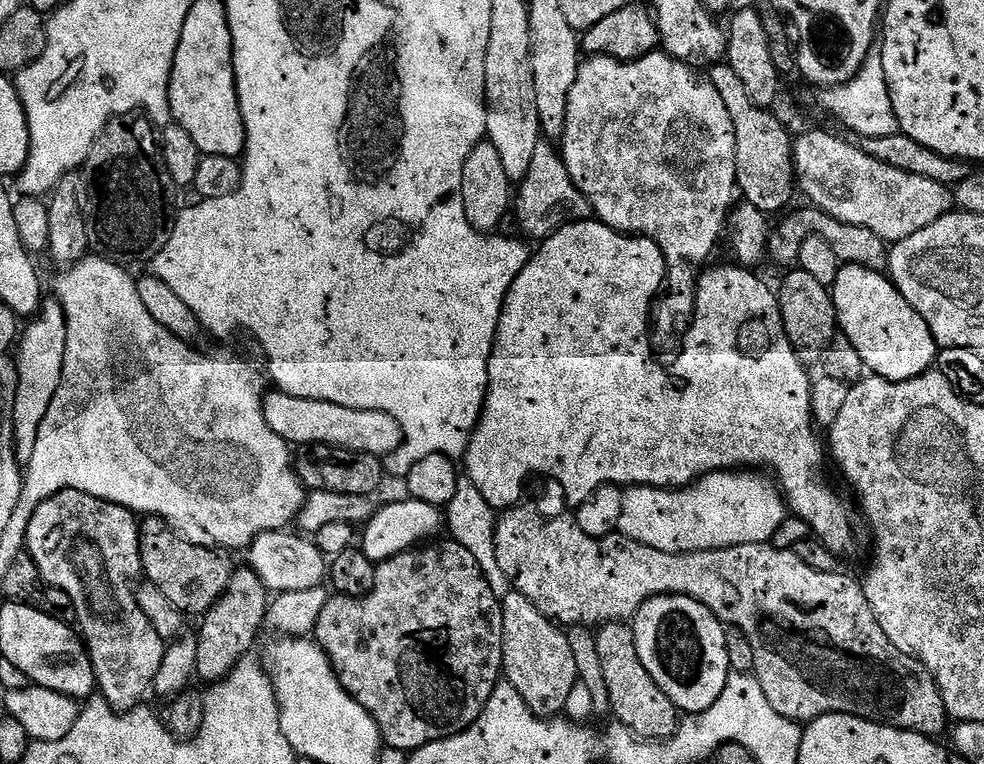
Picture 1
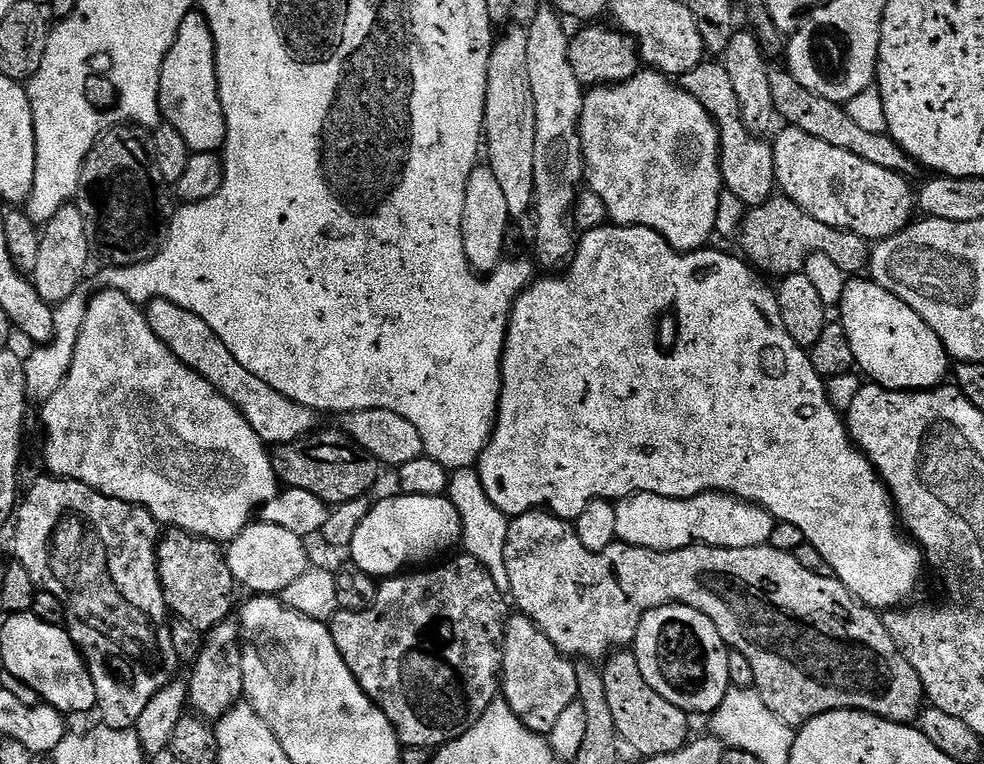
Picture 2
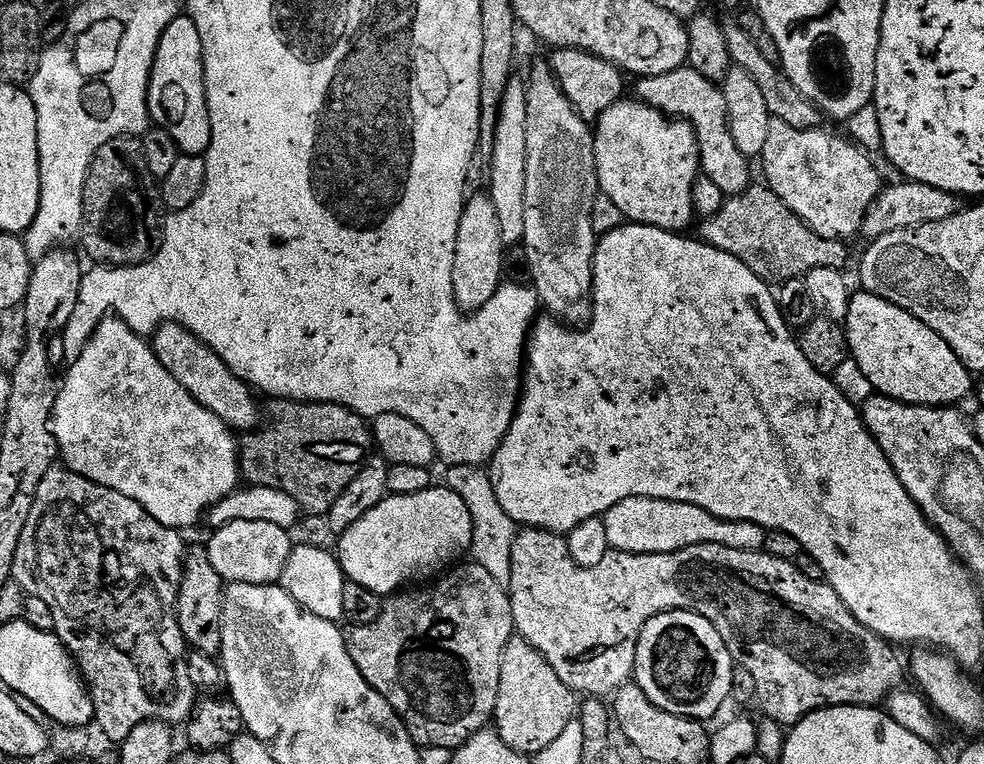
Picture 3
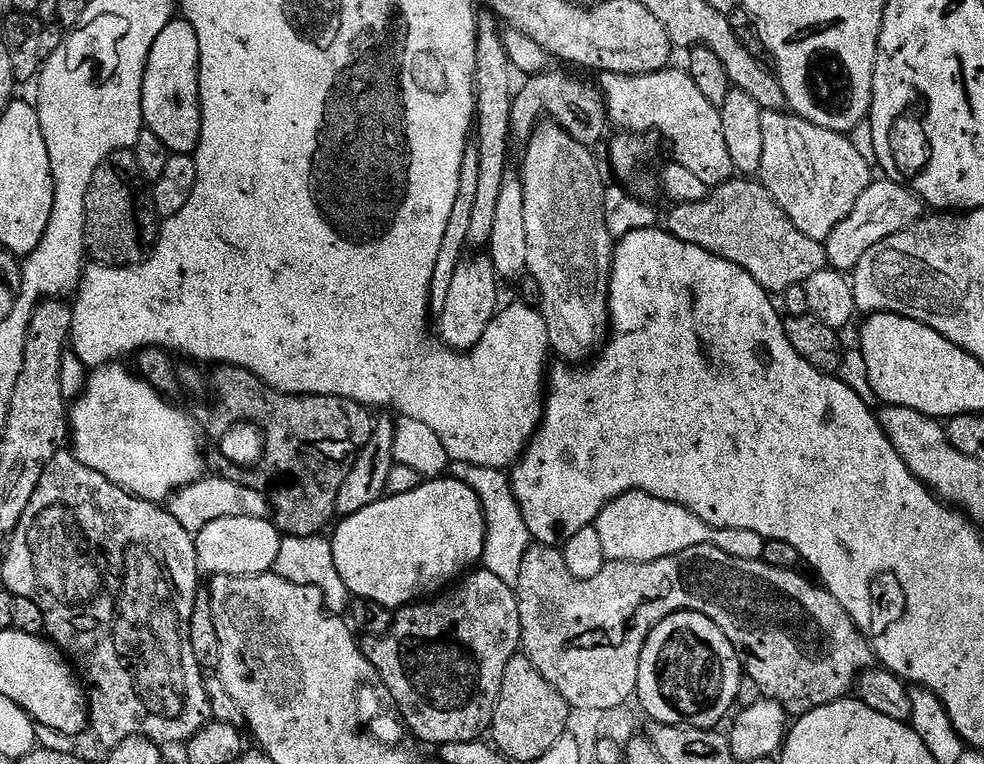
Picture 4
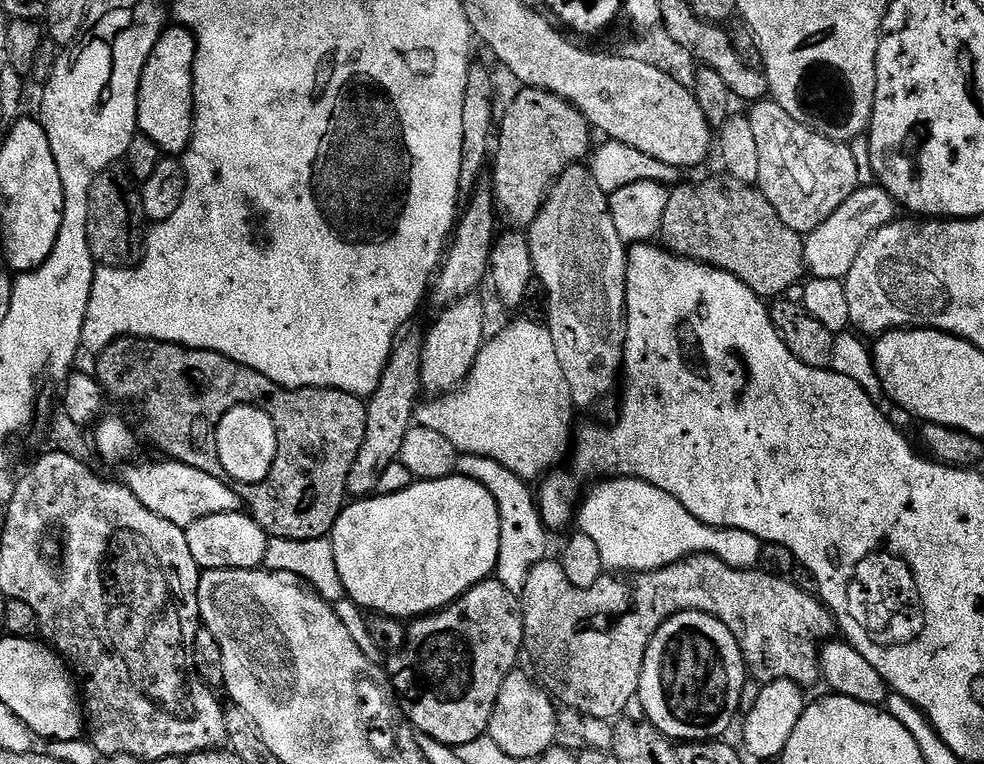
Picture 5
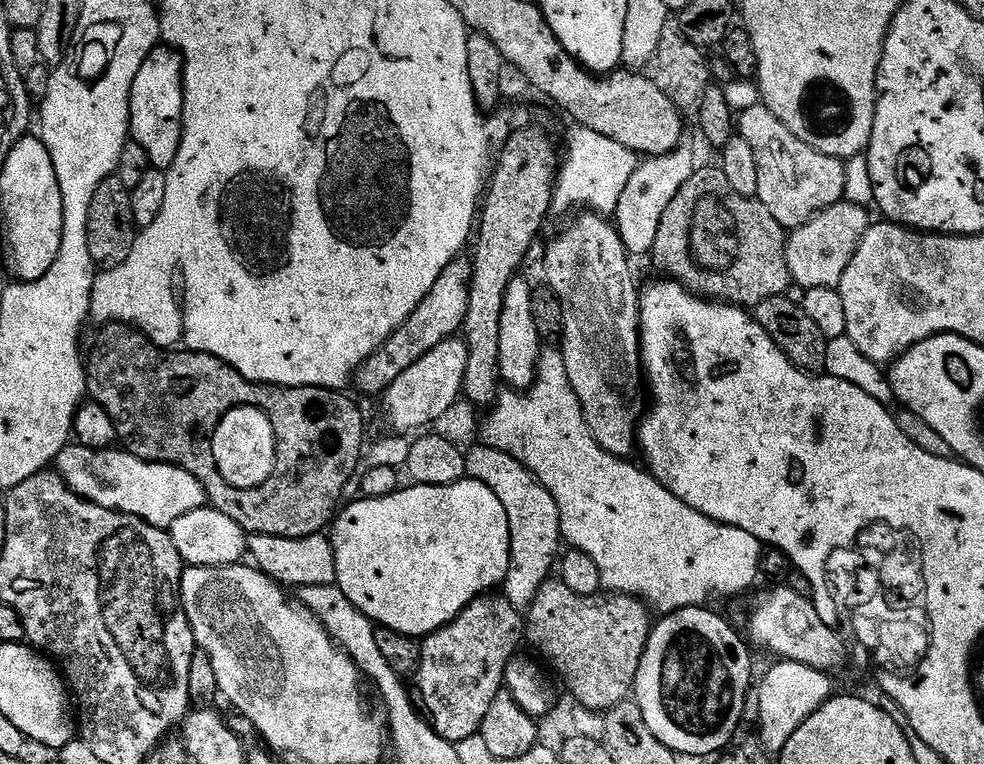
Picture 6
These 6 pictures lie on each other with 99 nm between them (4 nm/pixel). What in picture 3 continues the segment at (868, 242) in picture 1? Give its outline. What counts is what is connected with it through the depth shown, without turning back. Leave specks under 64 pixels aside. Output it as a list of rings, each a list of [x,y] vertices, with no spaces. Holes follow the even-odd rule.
[[[750,186],[742,194],[727,197],[722,210],[701,223],[704,225],[699,235],[705,244],[726,250],[726,254],[734,254],[734,258],[750,266],[756,277],[765,282],[803,278],[810,270],[819,268],[845,267],[849,247],[845,241],[822,238],[810,230],[810,226],[806,226],[802,218],[798,218],[798,214],[794,214],[771,188],[756,187]]]

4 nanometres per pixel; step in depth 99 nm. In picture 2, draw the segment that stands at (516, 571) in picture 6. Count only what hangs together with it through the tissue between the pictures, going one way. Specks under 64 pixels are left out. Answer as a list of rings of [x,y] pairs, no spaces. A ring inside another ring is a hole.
[[[475,467],[455,469],[449,475],[446,495],[454,510],[458,510],[463,551],[482,562],[500,592],[510,593],[510,574],[506,574],[506,538],[510,520],[502,510],[498,510],[498,506],[494,506],[494,502],[490,502],[486,490],[482,490],[479,471]]]

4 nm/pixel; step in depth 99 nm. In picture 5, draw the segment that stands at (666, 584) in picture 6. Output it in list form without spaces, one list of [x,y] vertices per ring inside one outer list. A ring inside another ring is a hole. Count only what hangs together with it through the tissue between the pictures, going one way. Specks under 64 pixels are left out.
[[[530,318],[523,319],[524,320],[520,320],[506,327],[493,339],[491,337],[484,344],[483,350],[479,352],[479,356],[475,360],[475,365],[472,367],[471,373],[465,380],[464,384],[455,390],[455,392],[444,393],[443,396],[425,401],[428,402],[425,405],[424,403],[419,405],[414,420],[419,427],[437,430],[438,434],[442,434],[447,441],[456,448],[457,453],[460,453],[461,455],[491,458],[494,462],[501,463],[502,466],[510,470],[511,473],[517,474],[517,476],[523,480],[536,482],[542,477],[545,477],[550,471],[553,471],[559,465],[557,463],[563,457],[564,459],[567,457],[572,446],[572,437],[574,434],[572,422],[574,420],[574,414],[576,414],[576,407],[573,402],[573,395],[570,394],[569,383],[566,381],[566,374],[563,373],[562,366],[559,365],[553,335],[550,334],[547,325]],[[608,478],[600,484],[588,497],[583,497],[582,503],[578,508],[578,525],[579,531],[586,534],[586,538],[598,546],[598,554],[602,554],[602,562],[605,569],[611,570],[616,574],[635,574],[637,572],[657,572],[660,568],[666,568],[671,564],[677,564],[680,560],[687,559],[688,556],[698,556],[707,554],[717,556],[721,562],[728,564],[732,568],[750,568],[755,569],[760,561],[760,551],[762,542],[754,534],[746,534],[742,530],[734,530],[733,528],[712,528],[709,524],[704,524],[698,518],[694,518],[694,514],[690,514],[690,510],[686,510],[686,506],[682,506],[682,502],[678,502],[678,498],[670,498],[670,494],[666,494],[666,490],[658,490],[658,486],[650,486],[650,482],[642,482],[641,480],[626,480],[623,478]]]

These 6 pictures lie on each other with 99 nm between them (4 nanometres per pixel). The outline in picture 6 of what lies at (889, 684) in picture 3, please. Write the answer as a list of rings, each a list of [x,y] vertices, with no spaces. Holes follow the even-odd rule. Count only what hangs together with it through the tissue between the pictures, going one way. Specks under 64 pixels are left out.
[[[559,578],[548,579],[538,590],[534,602],[526,609],[526,640],[529,645],[532,643],[533,650],[537,652],[535,655],[552,672],[554,670],[560,675],[561,682],[568,687],[569,694],[577,700],[575,703],[579,707],[601,714],[629,699],[653,627],[653,613],[647,604],[637,600],[635,596],[579,596]]]

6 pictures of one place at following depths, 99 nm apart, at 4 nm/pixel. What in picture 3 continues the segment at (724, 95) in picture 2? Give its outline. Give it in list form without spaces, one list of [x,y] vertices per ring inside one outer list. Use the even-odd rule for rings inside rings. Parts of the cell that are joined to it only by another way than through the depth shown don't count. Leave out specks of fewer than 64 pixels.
[[[685,66],[674,70],[670,74],[643,77],[637,84],[640,85],[637,86],[635,95],[643,103],[650,105],[652,108],[657,108],[665,116],[686,120],[692,125],[700,147],[700,171],[710,182],[714,182],[714,186],[718,186],[718,190],[724,192],[725,197],[737,196],[750,187],[753,183],[752,172],[748,169],[750,160],[749,157],[741,154],[738,146],[734,146],[734,138],[728,129],[728,111],[726,110],[724,89],[717,81],[702,78],[702,74],[698,74],[698,70]]]

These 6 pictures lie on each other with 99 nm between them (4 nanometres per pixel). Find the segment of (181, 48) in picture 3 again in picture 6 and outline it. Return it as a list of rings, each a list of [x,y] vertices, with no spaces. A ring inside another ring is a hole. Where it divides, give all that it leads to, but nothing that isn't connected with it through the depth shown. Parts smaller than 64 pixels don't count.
[[[157,46],[142,62],[138,78],[130,90],[130,118],[128,131],[131,143],[146,150],[149,165],[156,170],[167,170],[178,158],[184,129],[184,60],[175,48]]]

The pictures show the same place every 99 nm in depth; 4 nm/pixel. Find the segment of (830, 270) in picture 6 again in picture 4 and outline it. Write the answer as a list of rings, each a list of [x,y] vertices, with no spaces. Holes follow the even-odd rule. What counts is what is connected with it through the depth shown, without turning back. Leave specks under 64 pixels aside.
[[[887,178],[873,179],[868,189],[854,202],[854,210],[828,235],[826,247],[828,250],[828,262],[837,272],[851,273],[858,266],[862,254],[878,242],[914,226],[925,215],[926,205],[919,196],[910,189],[904,188]]]

